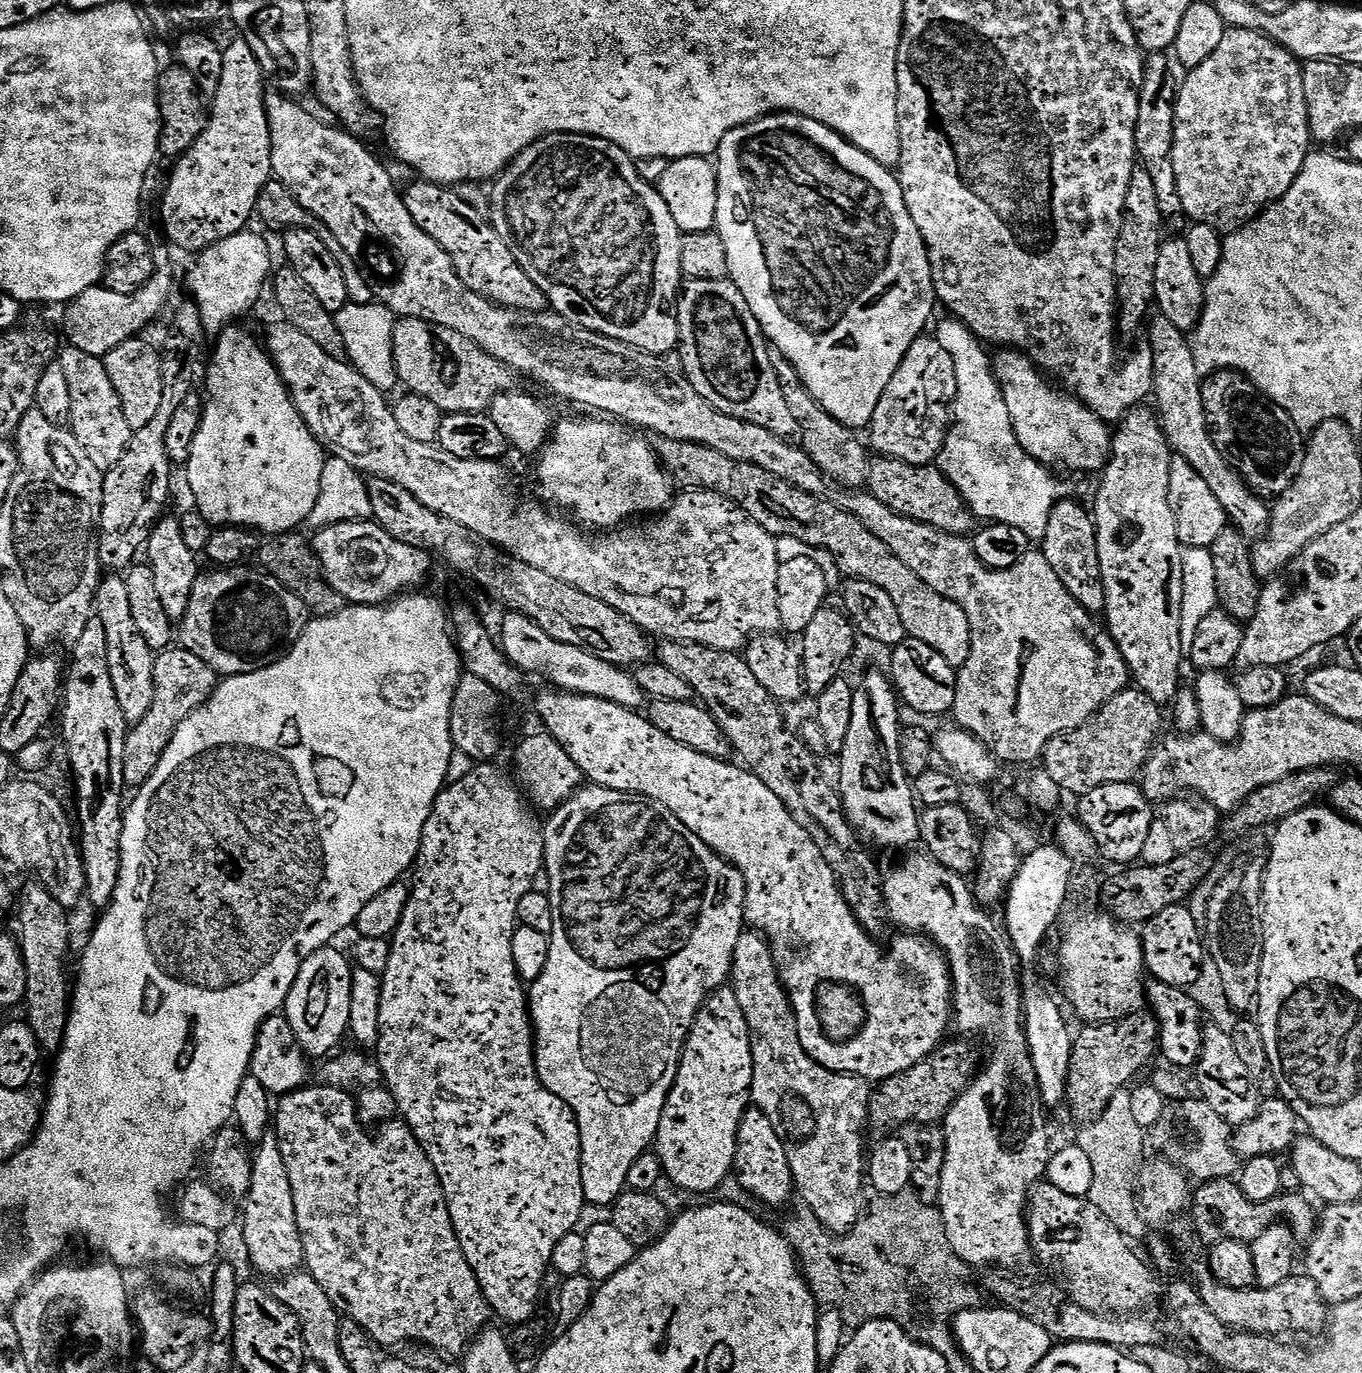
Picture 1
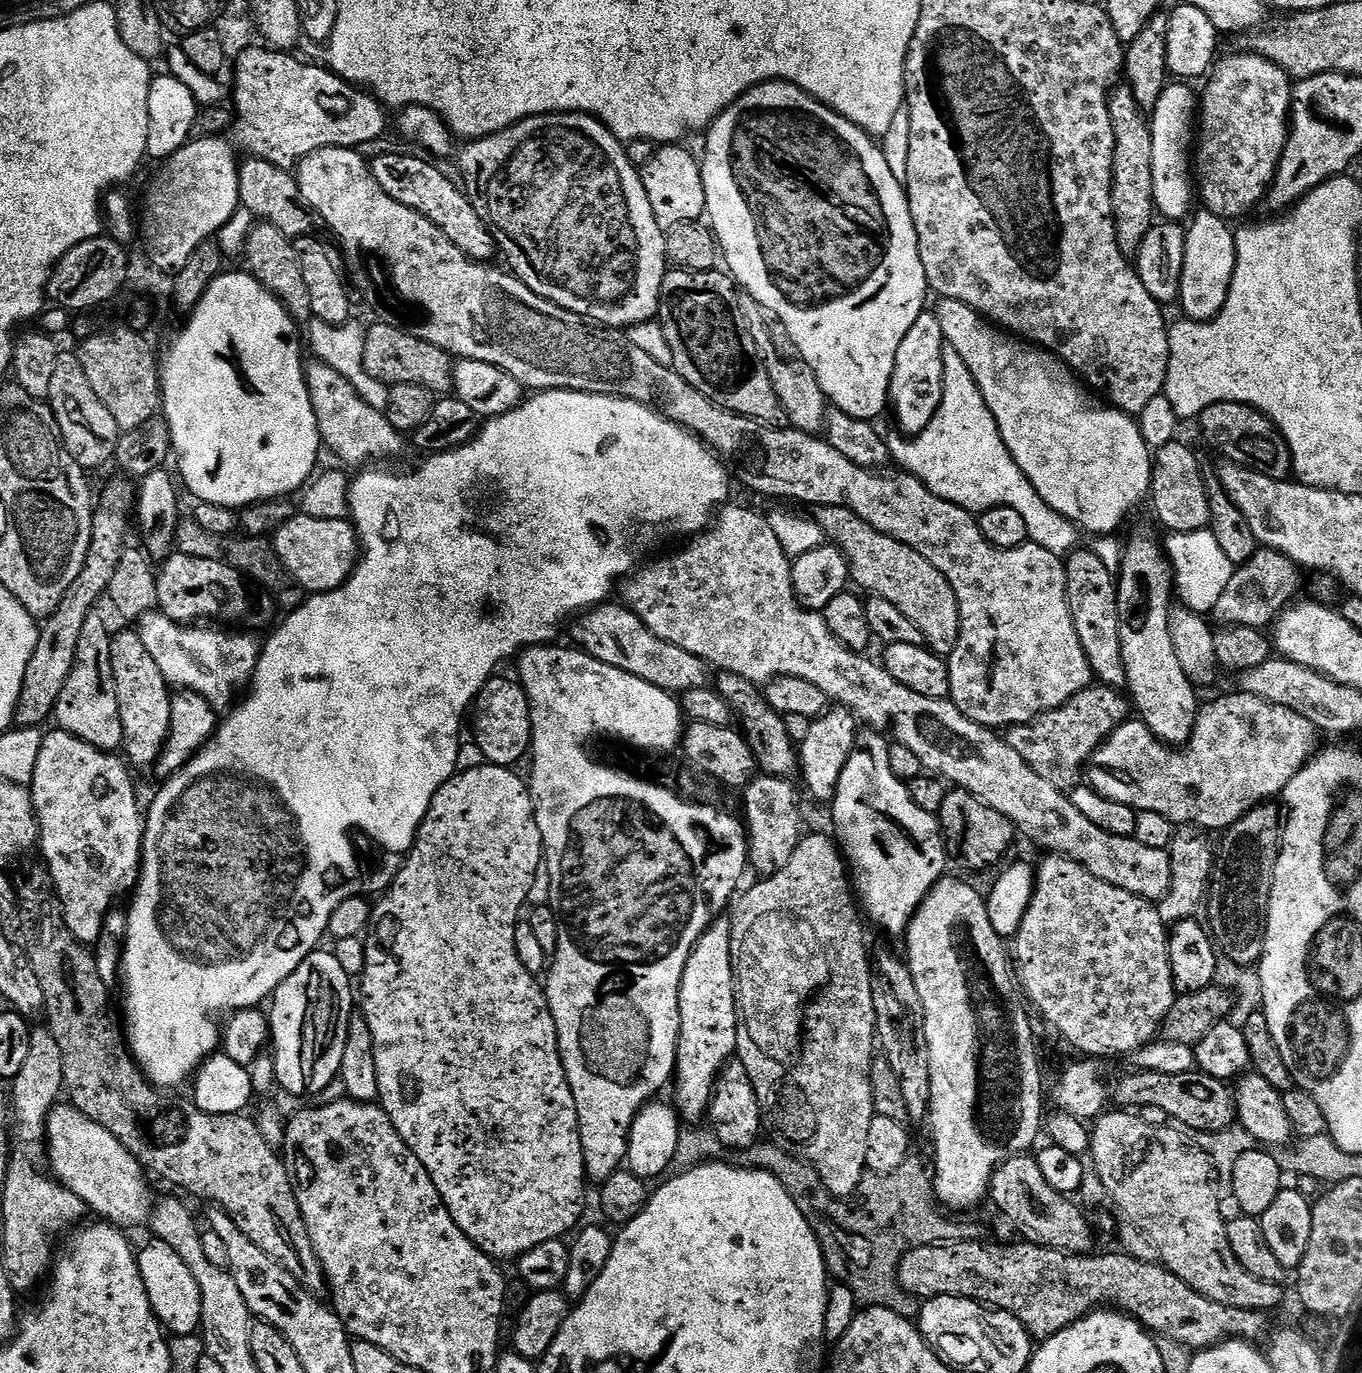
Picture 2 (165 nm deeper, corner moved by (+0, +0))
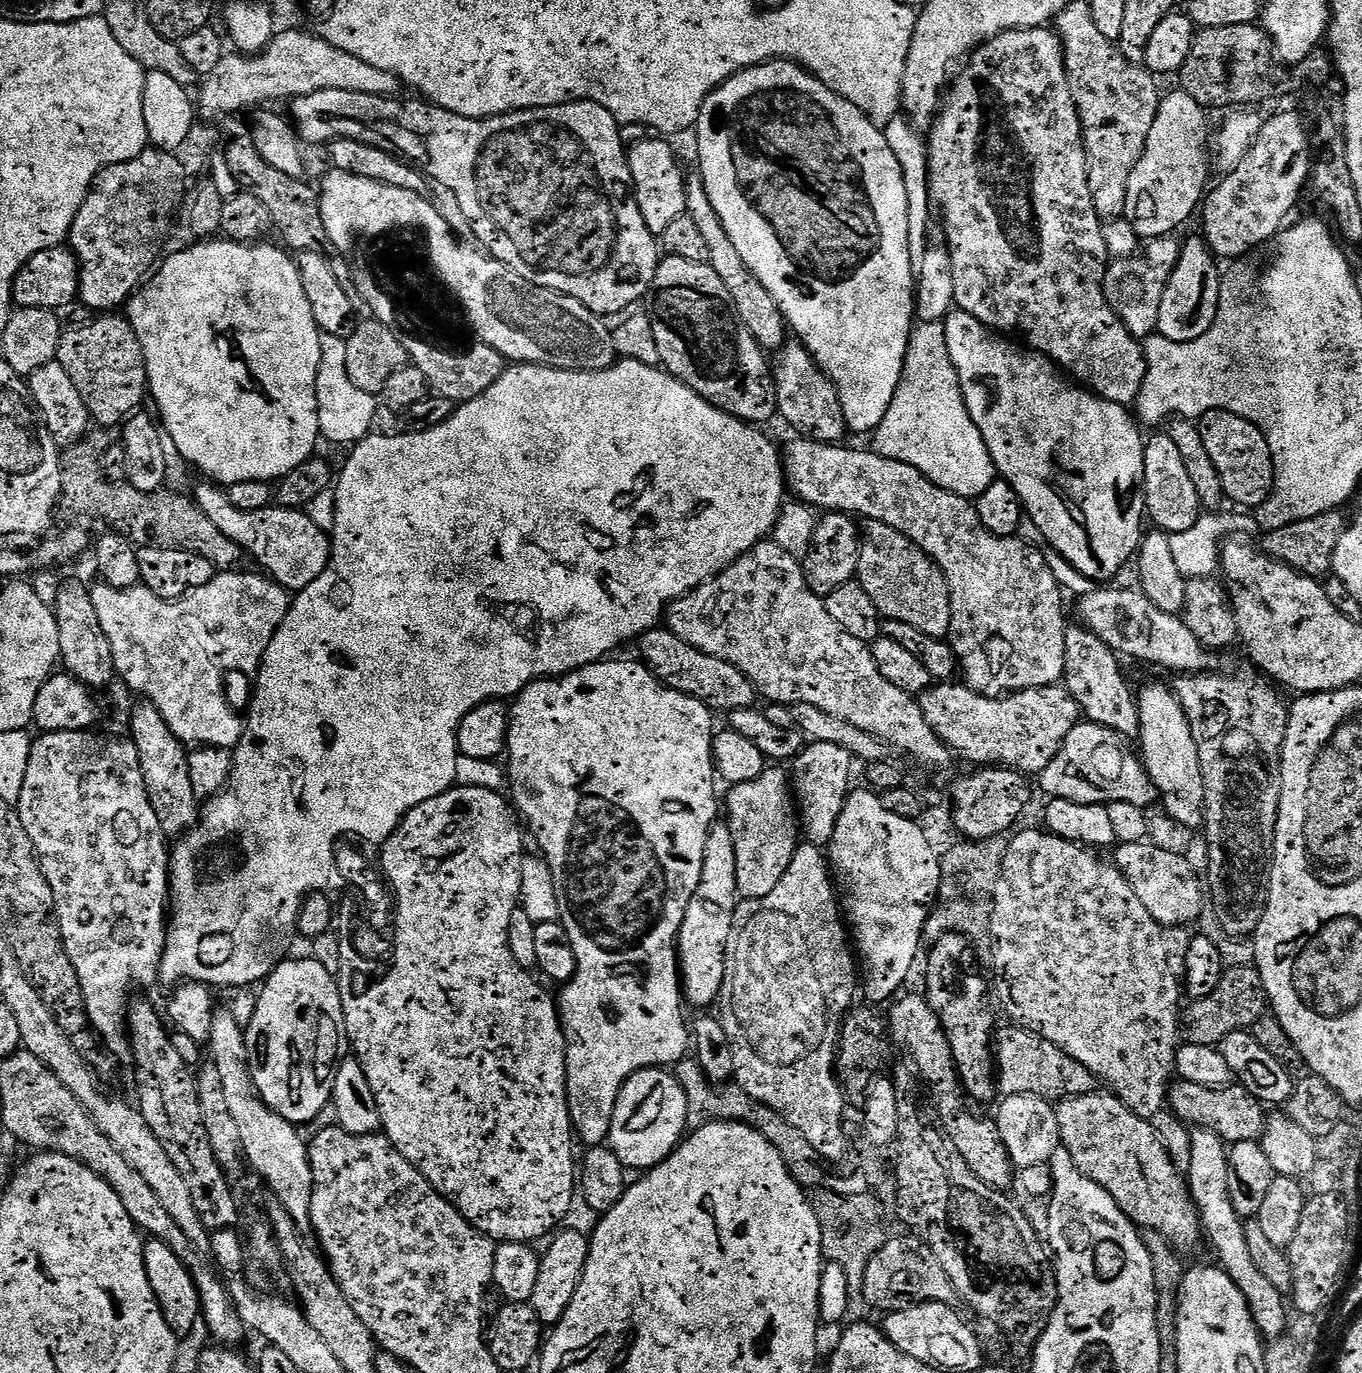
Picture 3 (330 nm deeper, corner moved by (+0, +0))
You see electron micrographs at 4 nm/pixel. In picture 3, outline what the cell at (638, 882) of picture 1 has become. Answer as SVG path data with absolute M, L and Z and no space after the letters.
M605 658L599 664L591 664L585 668L579 668L573 672L567 672L565 676L554 676L543 680L534 680L531 684L527 684L520 692L520 695L511 701L511 726L508 729L508 741L506 749L506 771L507 779L510 781L511 799L514 801L515 807L518 809L519 815L526 821L527 827L536 835L536 840L540 843L542 856L547 860L549 867L552 868L553 878L556 880L557 894L560 898L560 917L559 922L563 924L566 934L569 935L570 943L574 948L574 954L577 956L577 972L573 975L572 980L565 983L558 992L558 1007L560 1010L560 1022L564 1026L564 1037L566 1038L566 1070L568 1071L568 1109L572 1115L572 1123L574 1125L575 1135L584 1143L584 1146L600 1146L605 1143L612 1135L612 1119L616 1113L616 1099L620 1096L622 1086L631 1076L638 1070L643 1068L662 1068L667 1069L669 1066L679 1065L680 1061L685 1059L687 1050L690 1048L690 1024L686 1019L684 1021L684 1012L680 1009L682 1005L682 981L678 971L678 937L680 935L680 927L686 918L686 910L690 906L690 902L694 898L694 894L698 890L698 886L704 878L704 860L708 857L708 838L711 836L714 825L717 823L716 815L721 815L722 804L716 801L716 784L718 785L718 773L716 770L716 762L712 758L712 738L714 735L714 727L712 728L713 709L707 703L693 696L686 695L685 692L679 692L673 688L667 688L661 684L660 680L654 673L648 669L647 664L639 659L633 660L616 660L617 658Z

